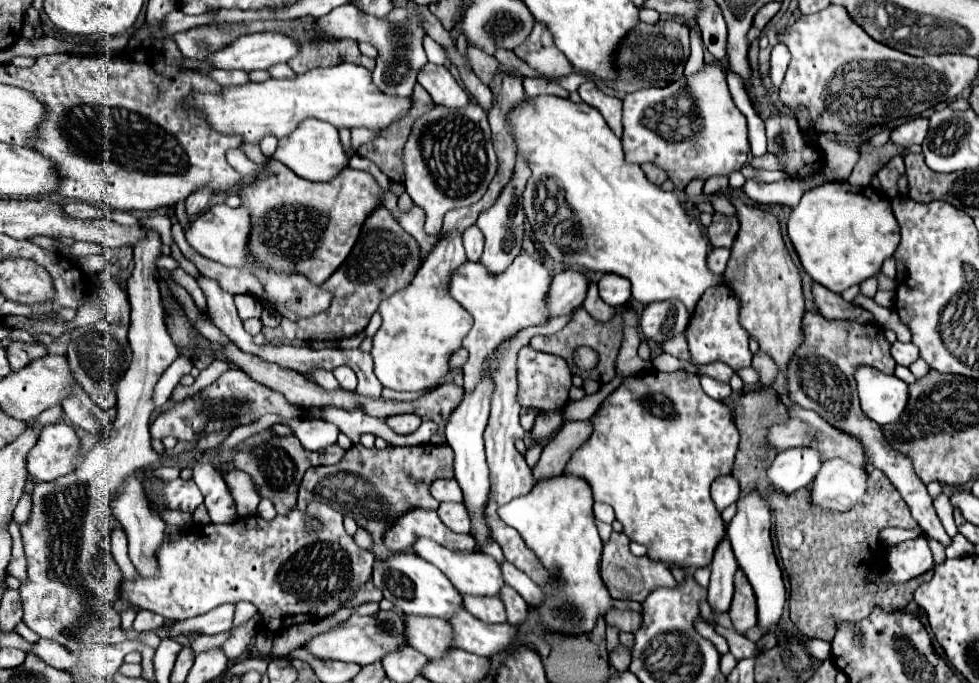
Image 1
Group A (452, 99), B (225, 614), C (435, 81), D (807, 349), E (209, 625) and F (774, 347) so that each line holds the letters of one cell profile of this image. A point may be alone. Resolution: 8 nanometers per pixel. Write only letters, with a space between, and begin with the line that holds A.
A C
B E
D
F

